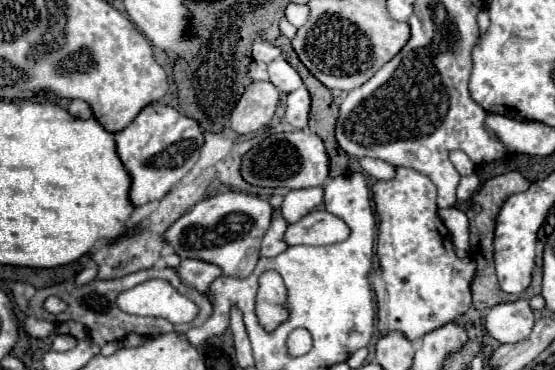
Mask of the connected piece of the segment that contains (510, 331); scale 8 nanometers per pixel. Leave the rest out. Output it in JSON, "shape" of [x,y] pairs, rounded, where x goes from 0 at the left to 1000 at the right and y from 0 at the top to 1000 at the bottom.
{"shape":[[[933,808],[926,819],[905,819],[879,841],[876,895],[901,927],[930,927],[959,900],[962,846],[951,808]]]}

